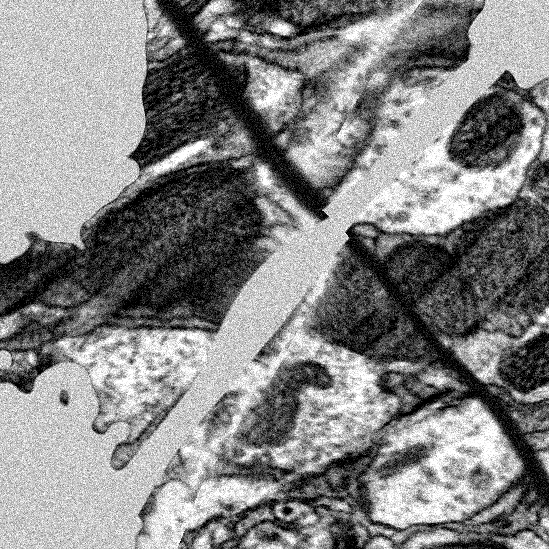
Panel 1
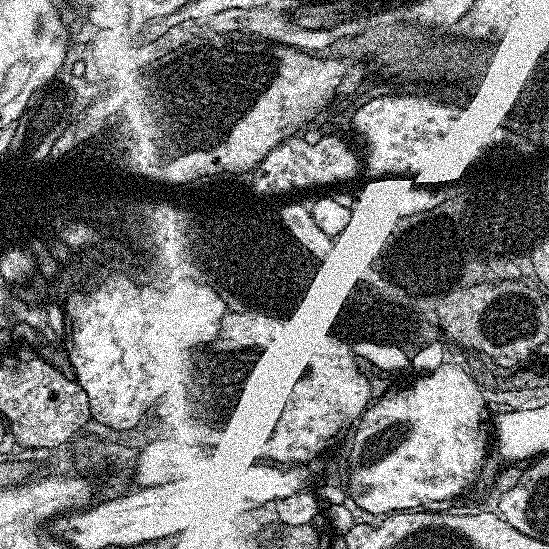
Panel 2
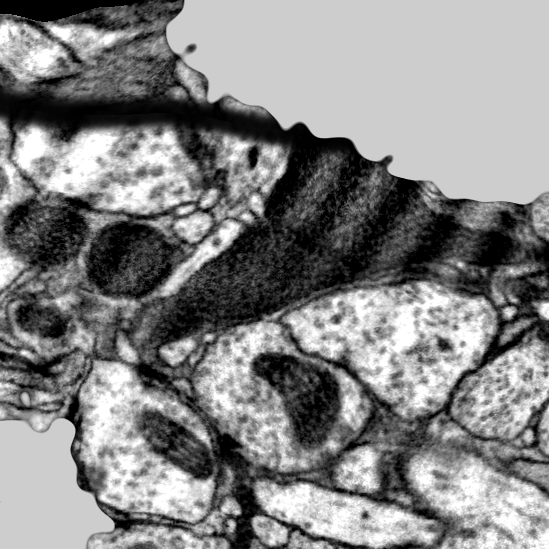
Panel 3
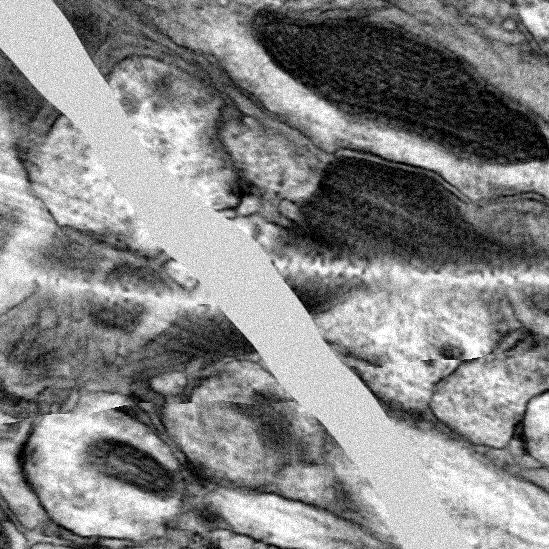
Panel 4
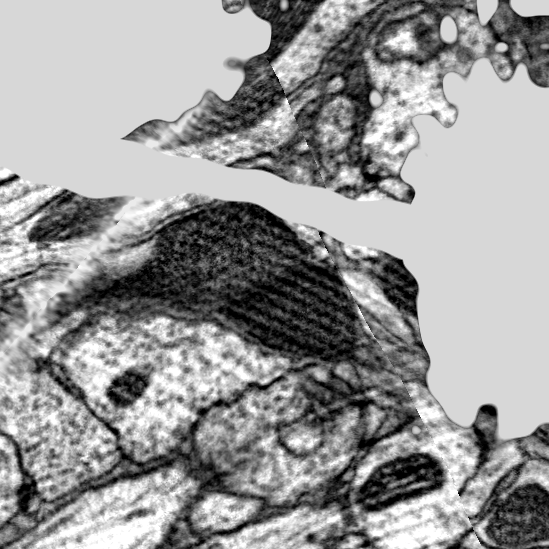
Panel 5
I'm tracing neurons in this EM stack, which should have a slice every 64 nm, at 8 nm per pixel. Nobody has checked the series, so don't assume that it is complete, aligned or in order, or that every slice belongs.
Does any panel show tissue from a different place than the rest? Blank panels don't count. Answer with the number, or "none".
none

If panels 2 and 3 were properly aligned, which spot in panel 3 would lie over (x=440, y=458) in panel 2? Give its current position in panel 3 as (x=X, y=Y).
(x=128, y=464)

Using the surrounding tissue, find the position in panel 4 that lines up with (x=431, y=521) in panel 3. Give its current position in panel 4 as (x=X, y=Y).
(x=392, y=546)

